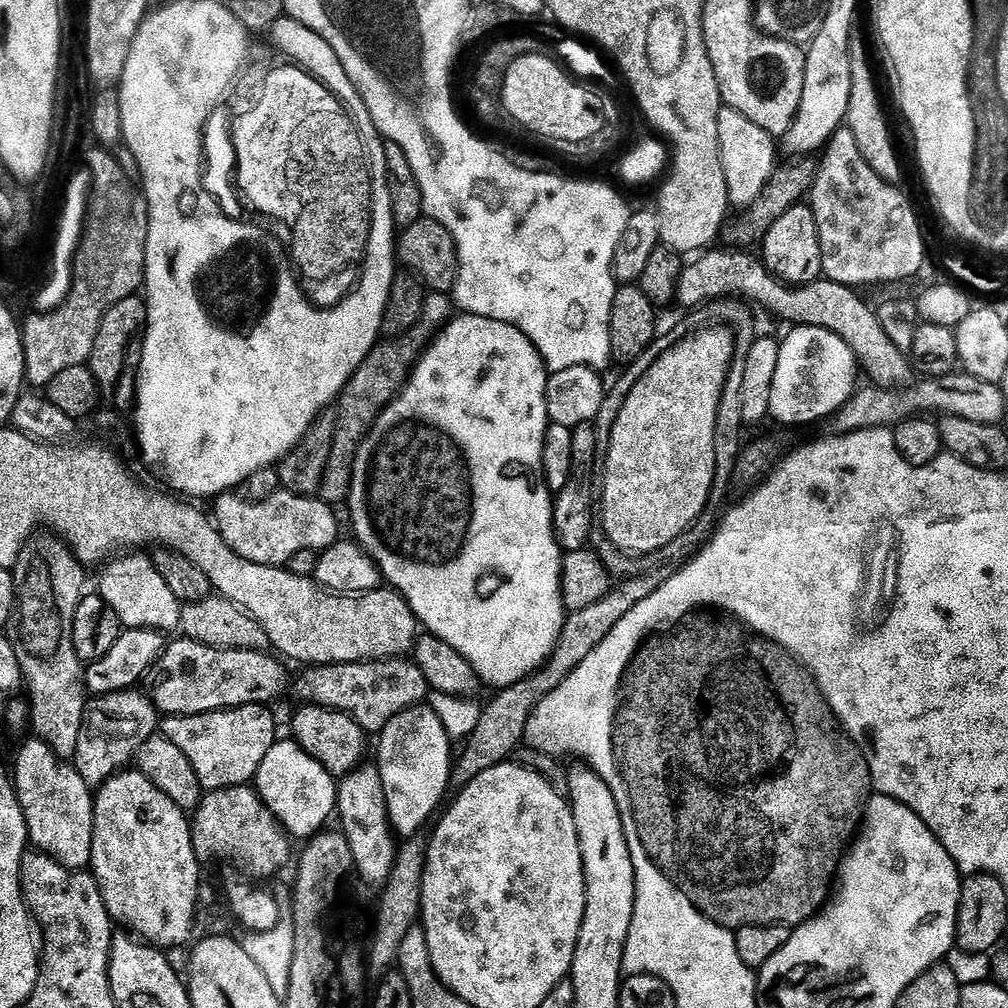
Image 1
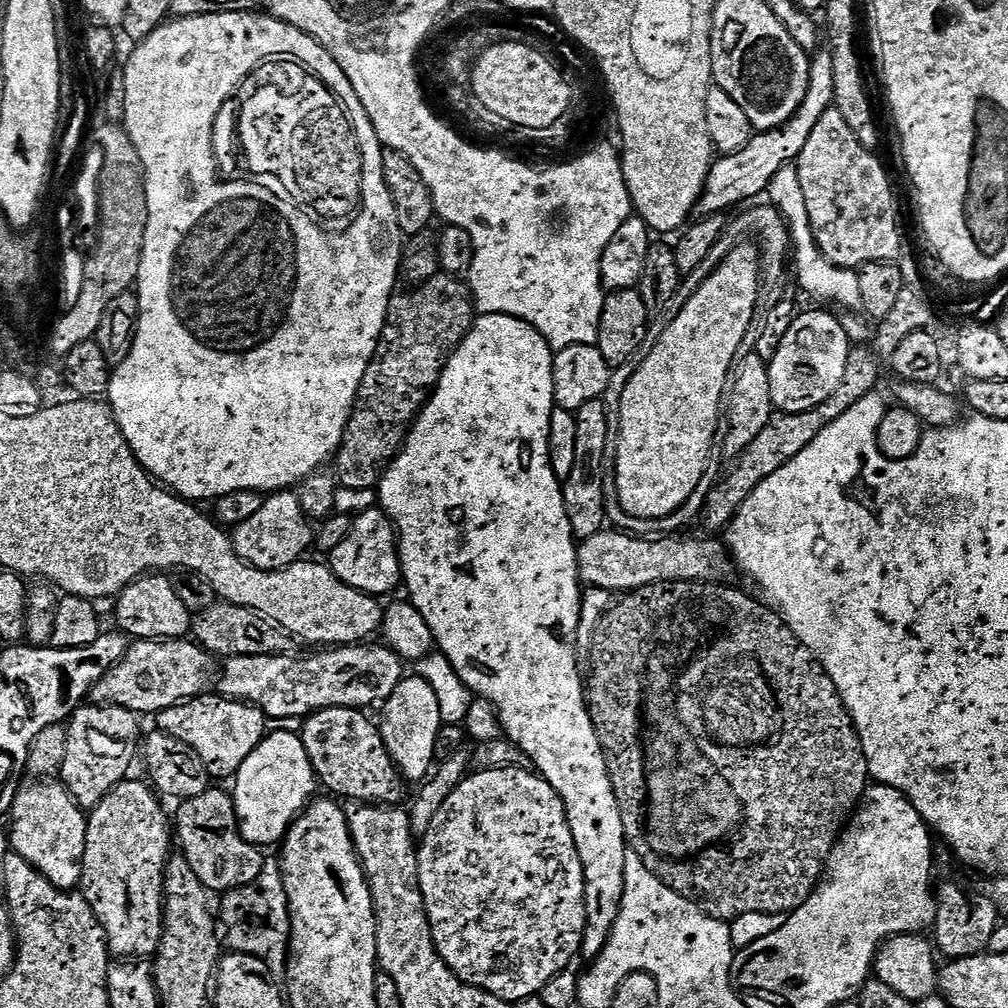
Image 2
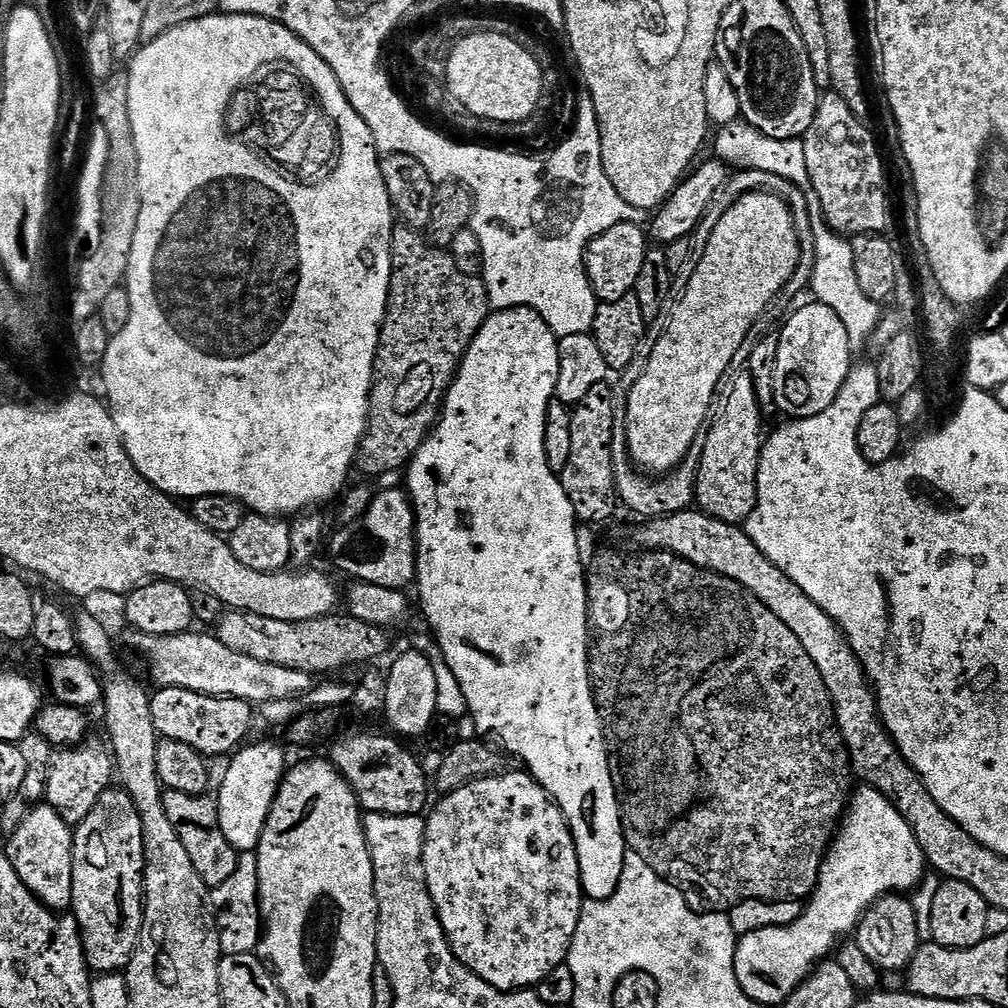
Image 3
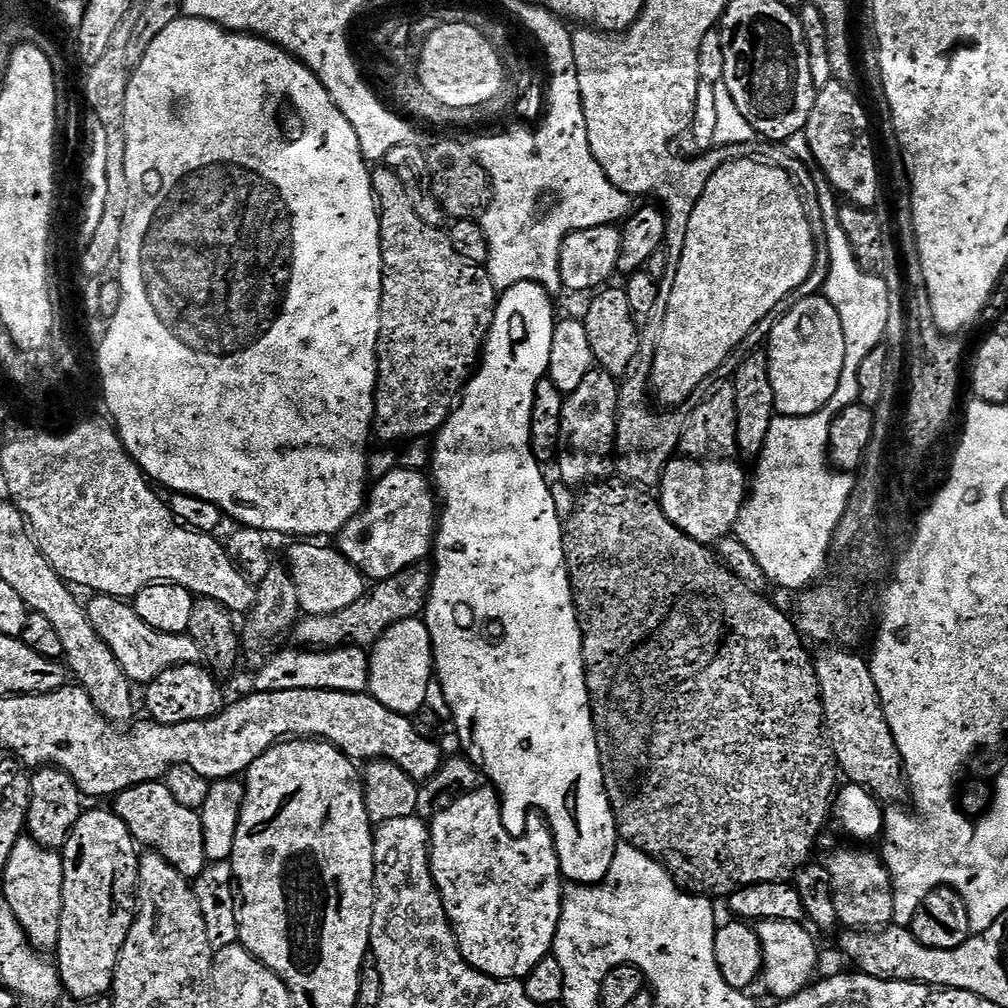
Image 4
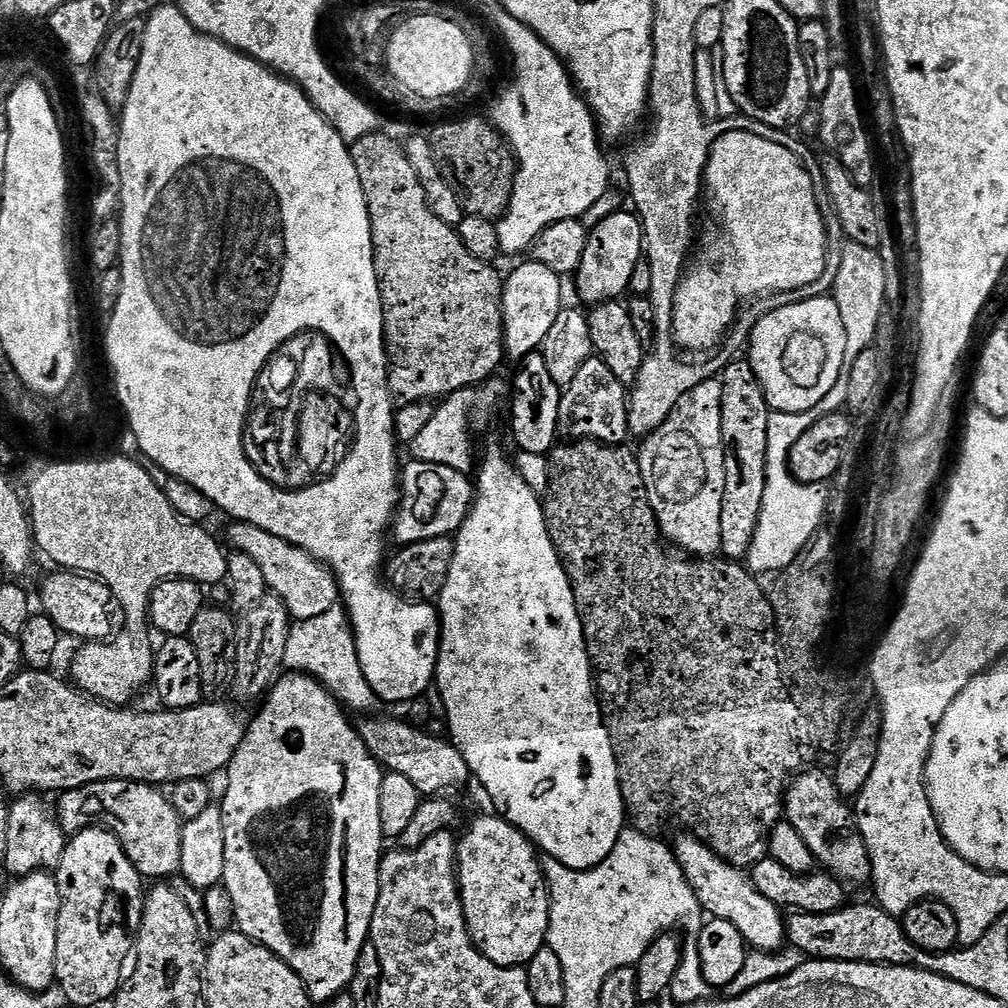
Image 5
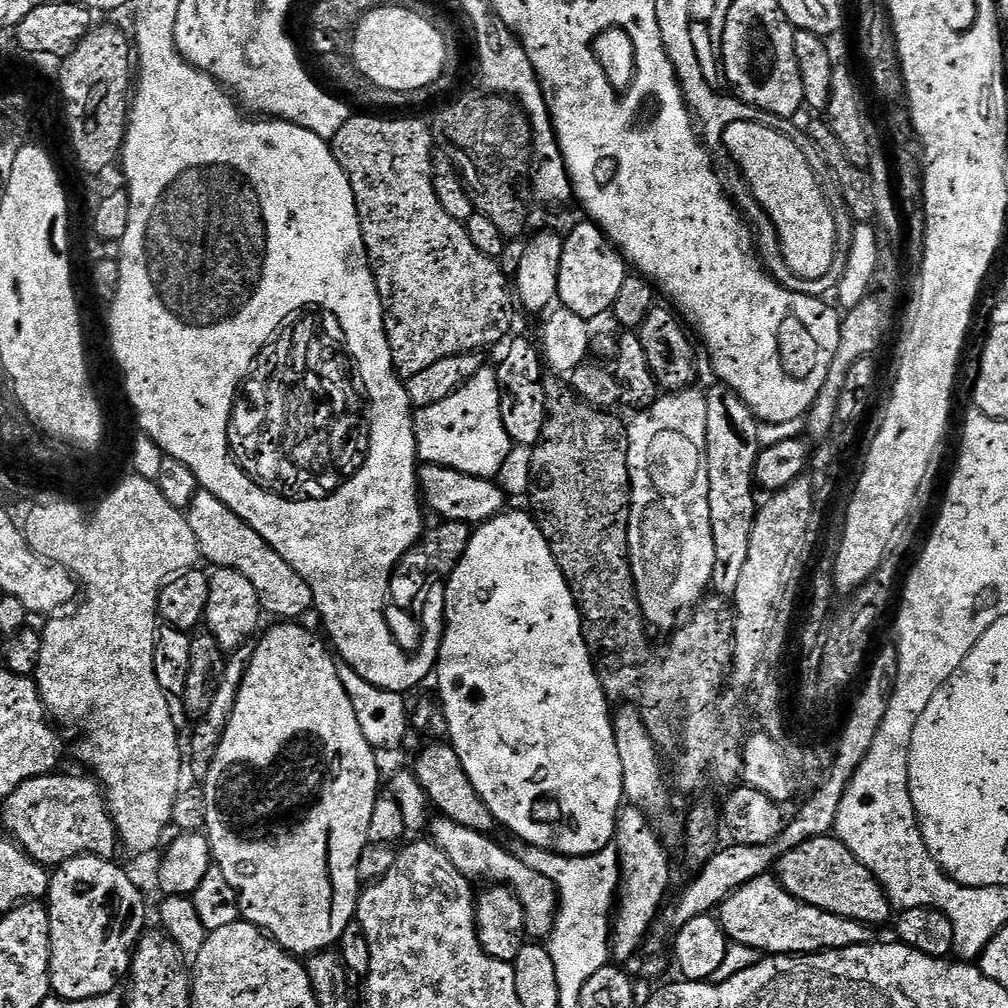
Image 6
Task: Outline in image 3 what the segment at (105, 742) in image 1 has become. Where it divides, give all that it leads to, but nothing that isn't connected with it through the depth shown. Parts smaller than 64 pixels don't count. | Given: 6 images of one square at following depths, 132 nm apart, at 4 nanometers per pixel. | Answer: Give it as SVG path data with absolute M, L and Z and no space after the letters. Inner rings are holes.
M81 743L53 751L48 760L48 779L44 782L44 800L69 826L79 826L90 810L114 784L114 761L111 751L103 743Z

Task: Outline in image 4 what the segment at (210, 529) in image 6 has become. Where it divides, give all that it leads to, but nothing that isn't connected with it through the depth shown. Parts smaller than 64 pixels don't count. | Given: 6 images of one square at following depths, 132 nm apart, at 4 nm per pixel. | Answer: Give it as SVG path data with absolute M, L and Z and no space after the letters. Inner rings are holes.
M296 542L288 552L286 567L298 586L298 602L304 616L325 616L346 606L354 606L366 595L366 577L340 552L339 547L327 548L324 542Z

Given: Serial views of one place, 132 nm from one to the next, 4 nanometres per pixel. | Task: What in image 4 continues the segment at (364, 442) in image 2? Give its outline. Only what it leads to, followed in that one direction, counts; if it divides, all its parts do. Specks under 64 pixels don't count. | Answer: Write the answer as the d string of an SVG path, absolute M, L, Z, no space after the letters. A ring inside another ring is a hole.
M387 166L377 167L372 172L372 189L376 191L376 203L380 213L380 249L382 250L382 266L384 267L384 293L380 303L380 341L376 343L376 414L374 417L375 439L385 440L385 445L392 446L395 440L412 442L417 438L428 438L439 432L440 427L452 417L452 411L460 406L460 398L464 388L472 379L484 351L484 343L494 322L494 314L498 303L498 290L494 282L488 277L487 271L481 265L468 264L454 250L448 232L430 226L418 218L418 210L414 210L414 202L410 202L410 194L406 194L406 186L398 182L398 174L394 174Z

